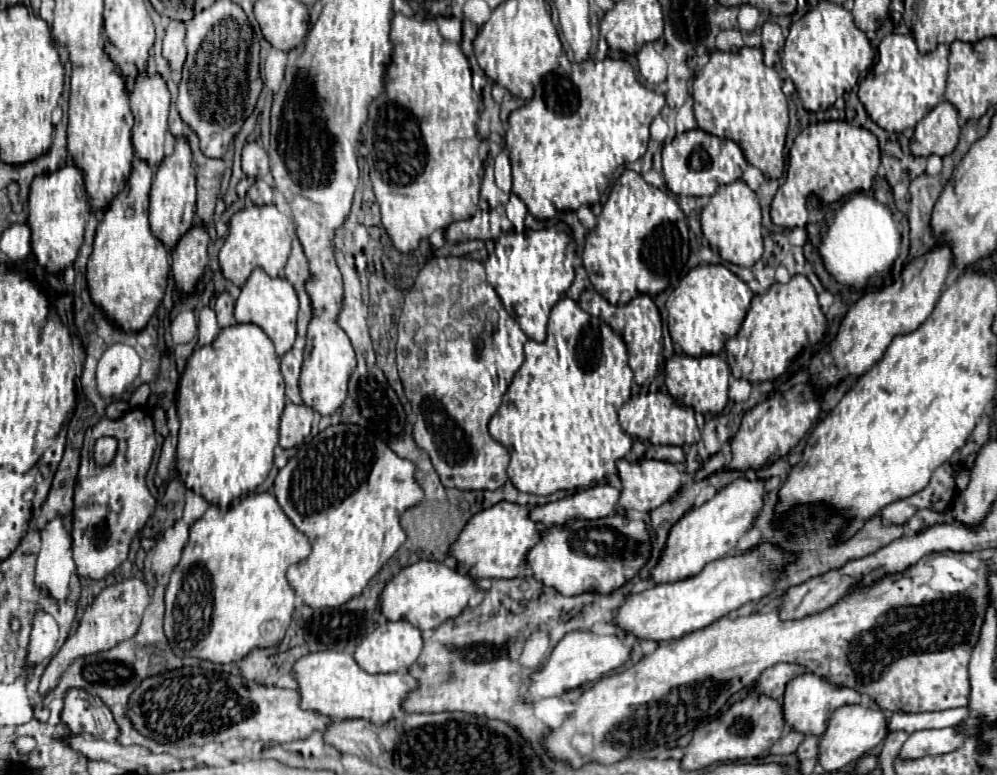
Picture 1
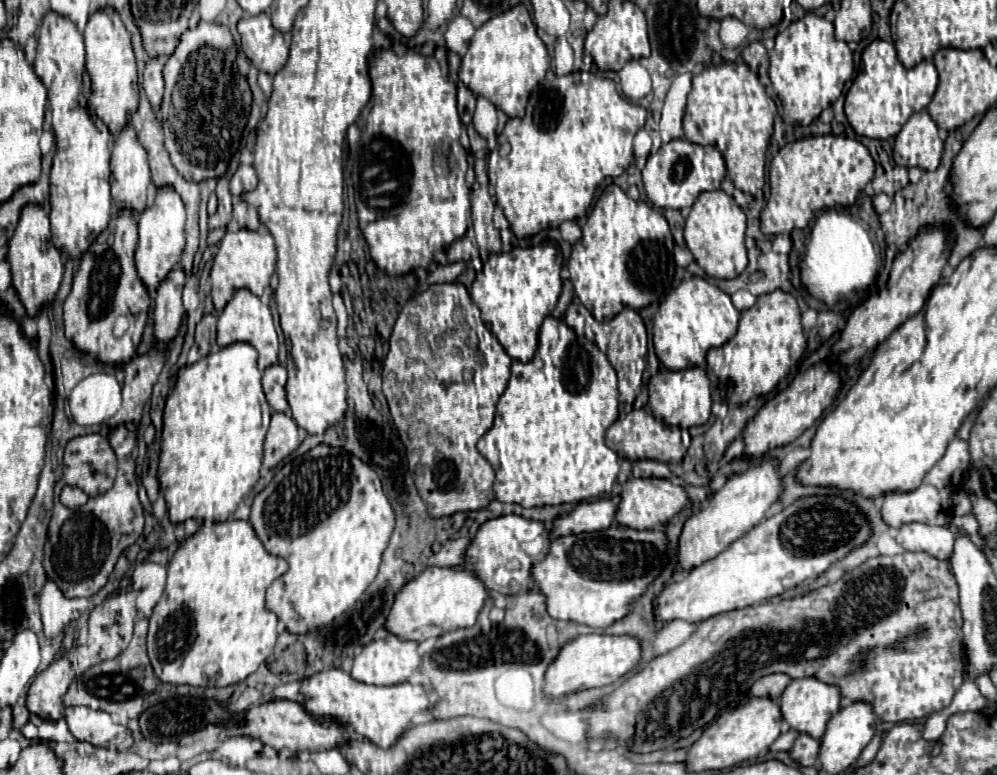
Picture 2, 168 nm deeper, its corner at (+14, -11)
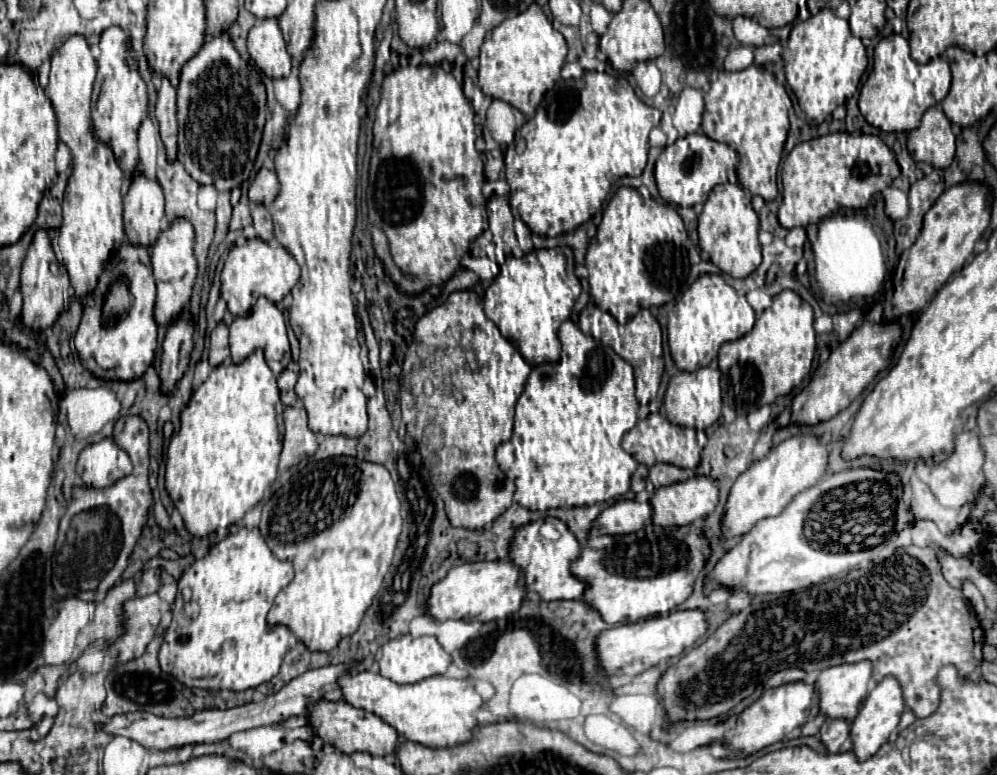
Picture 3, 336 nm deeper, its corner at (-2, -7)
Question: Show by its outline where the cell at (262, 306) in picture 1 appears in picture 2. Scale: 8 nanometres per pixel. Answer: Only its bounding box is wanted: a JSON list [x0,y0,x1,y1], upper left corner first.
[218,288,278,372]

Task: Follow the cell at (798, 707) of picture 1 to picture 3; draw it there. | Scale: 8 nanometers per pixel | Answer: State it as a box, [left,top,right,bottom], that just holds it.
[816,660,870,720]

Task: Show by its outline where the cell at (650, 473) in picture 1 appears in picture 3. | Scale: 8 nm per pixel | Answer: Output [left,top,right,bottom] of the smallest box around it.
[650,476,718,526]

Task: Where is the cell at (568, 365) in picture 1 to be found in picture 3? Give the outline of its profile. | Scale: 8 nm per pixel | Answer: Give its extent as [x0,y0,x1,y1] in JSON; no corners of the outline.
[496,320,638,512]

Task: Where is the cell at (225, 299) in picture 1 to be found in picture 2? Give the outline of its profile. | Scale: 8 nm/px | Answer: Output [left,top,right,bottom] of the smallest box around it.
[196,314,216,356]

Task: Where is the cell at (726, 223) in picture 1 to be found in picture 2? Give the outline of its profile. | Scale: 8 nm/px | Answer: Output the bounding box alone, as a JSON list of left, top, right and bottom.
[684,190,748,278]

